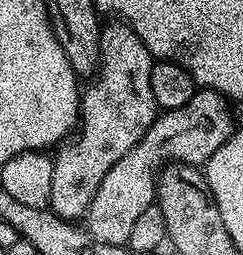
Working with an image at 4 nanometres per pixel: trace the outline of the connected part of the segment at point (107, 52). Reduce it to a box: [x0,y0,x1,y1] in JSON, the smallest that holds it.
[48,21,158,222]

